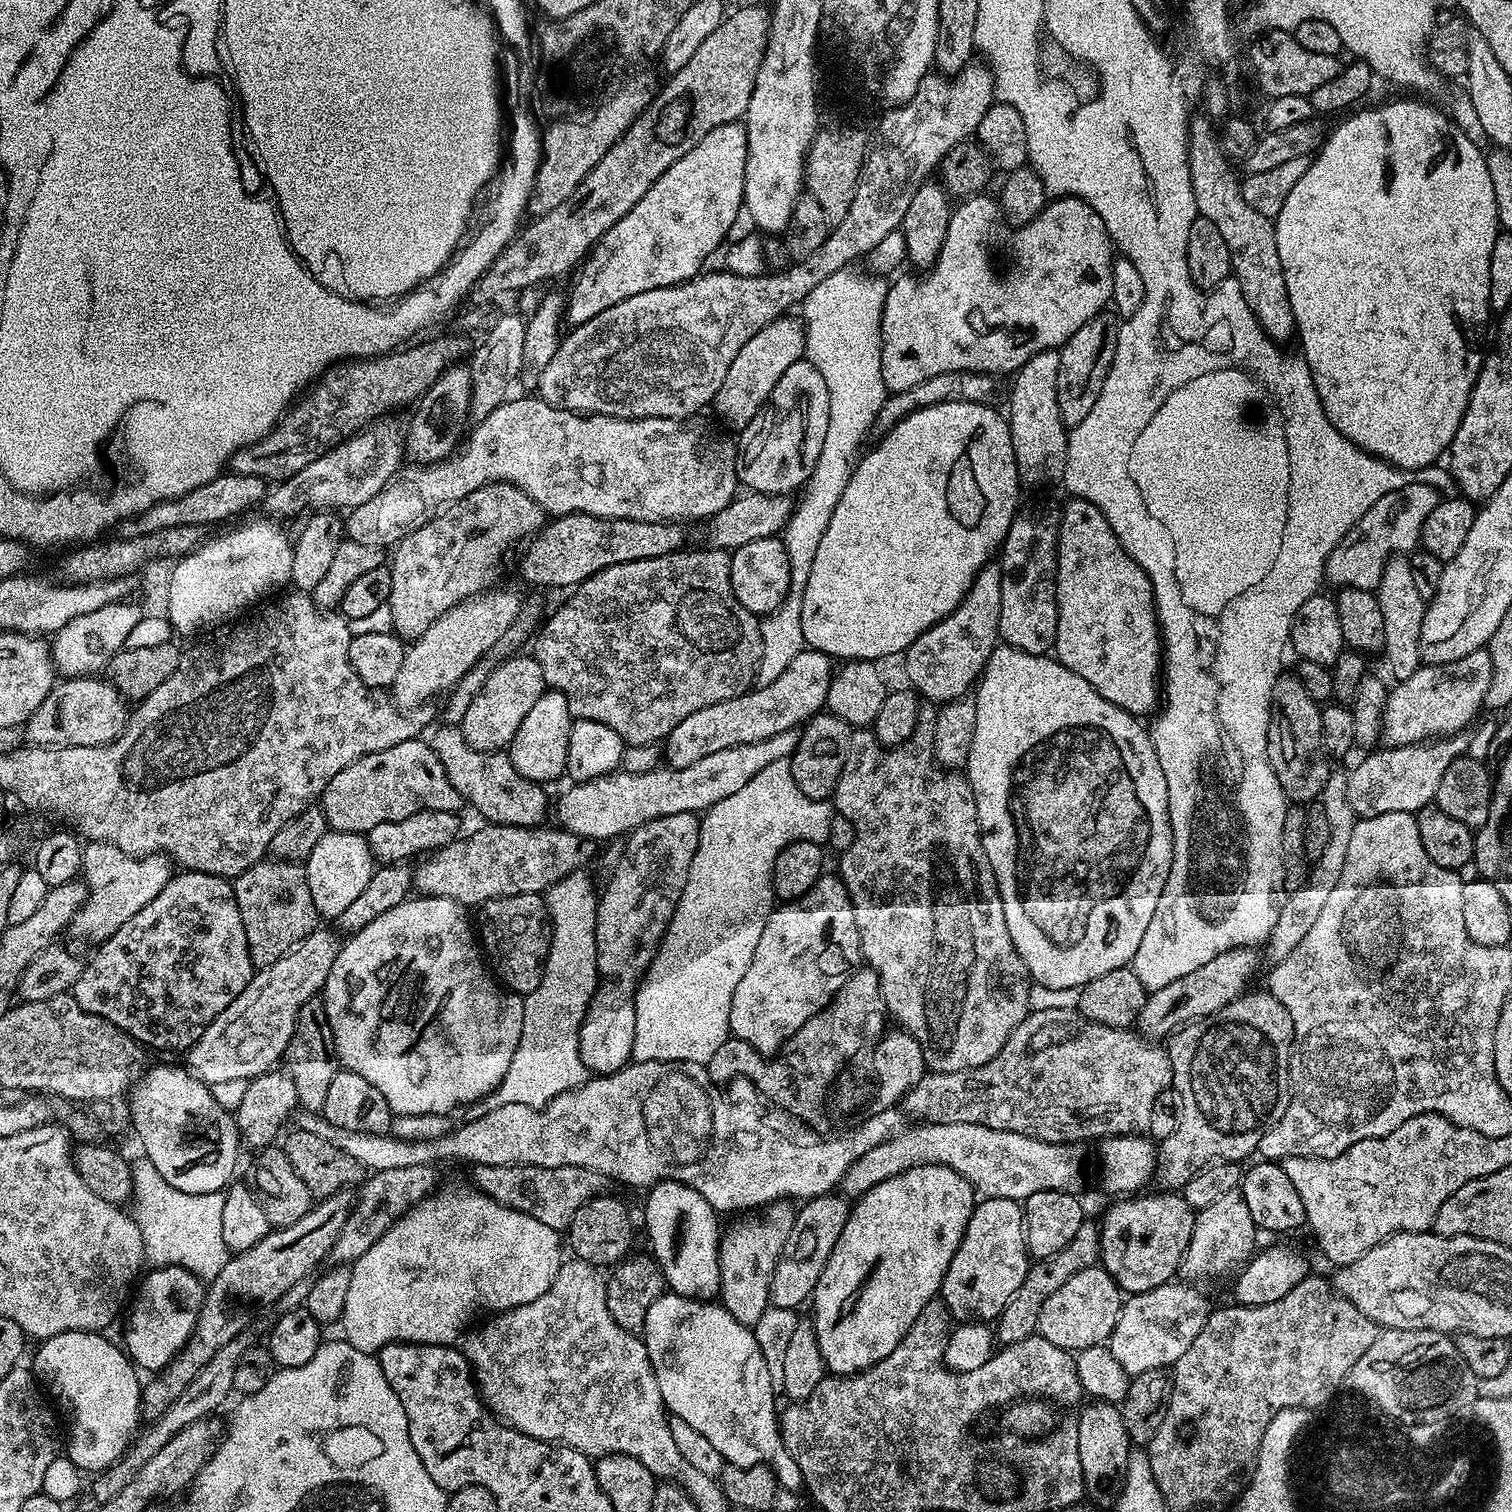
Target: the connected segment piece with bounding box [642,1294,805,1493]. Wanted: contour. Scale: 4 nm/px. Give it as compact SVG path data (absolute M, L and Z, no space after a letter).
M665 1294L659 1296L654 1306L650 1306L642 1329L642 1339L656 1375L658 1390L664 1399L665 1409L672 1416L682 1418L682 1422L694 1426L694 1430L703 1434L727 1463L738 1466L766 1464L783 1491L799 1493L805 1487L802 1470L798 1470L798 1462L790 1458L780 1437L778 1407L776 1408L778 1392L770 1382L766 1358L762 1358L756 1333L749 1325L738 1322L738 1318L730 1315L719 1303Z

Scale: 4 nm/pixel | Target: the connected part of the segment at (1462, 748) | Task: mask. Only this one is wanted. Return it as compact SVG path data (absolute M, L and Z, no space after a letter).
M1464 734L1433 738L1422 744L1401 744L1399 746L1381 747L1381 752L1372 752L1365 760L1356 764L1352 773L1347 773L1345 782L1345 796L1349 800L1357 817L1377 816L1378 814L1390 814L1391 812L1417 813L1427 804L1433 803L1438 790L1438 782L1442 782L1442 774L1446 774L1450 762L1454 762L1459 756L1468 751L1469 737Z

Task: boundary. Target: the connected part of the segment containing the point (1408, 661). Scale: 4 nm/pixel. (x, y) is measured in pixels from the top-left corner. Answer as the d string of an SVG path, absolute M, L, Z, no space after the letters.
M1407 555L1389 556L1382 578L1374 589L1378 606L1382 608L1382 630L1384 631L1383 659L1388 659L1388 668L1392 671L1393 681L1408 680L1422 667L1420 658L1420 630L1426 602L1414 583L1412 561Z

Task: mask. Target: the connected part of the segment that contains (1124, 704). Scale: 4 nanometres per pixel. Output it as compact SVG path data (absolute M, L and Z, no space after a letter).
M1072 498L1069 501L1069 504L1062 508L1060 543L1056 546L1058 630L1056 631L1056 646L1054 649L1055 659L1059 660L1061 664L1065 664L1074 674L1078 674L1078 678L1086 678L1086 682L1090 682L1090 686L1094 686L1094 690L1098 694L1102 694L1102 698L1106 698L1106 702L1132 713L1137 718L1144 718L1147 712L1153 711L1152 713L1155 713L1162 700L1162 637L1156 618L1156 606L1152 599L1152 583L1148 575L1142 570L1142 566L1138 566L1138 562L1134 562L1134 558L1130 558L1130 554L1126 552L1122 542L1118 542L1110 522L1106 522L1106 518L1102 514L1102 510L1098 510L1098 506L1094 506L1089 500Z

